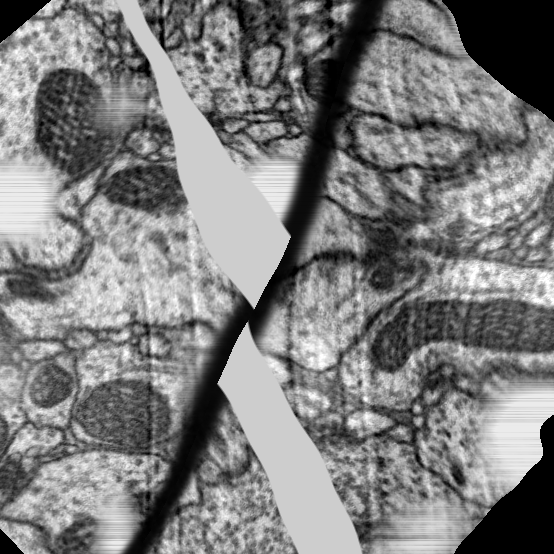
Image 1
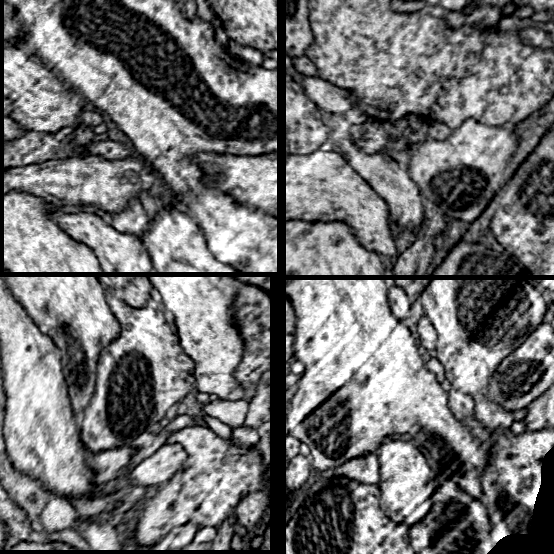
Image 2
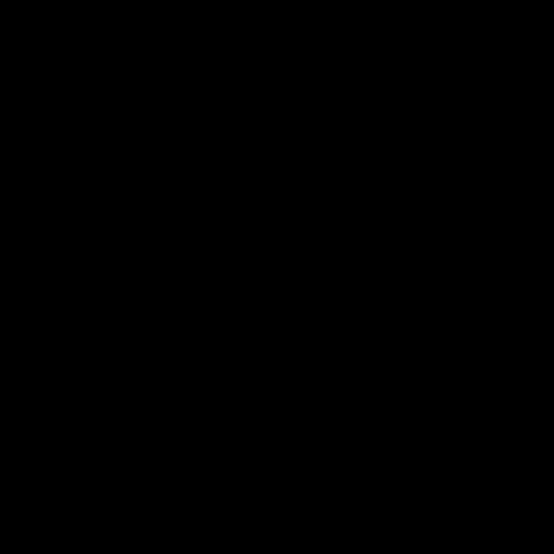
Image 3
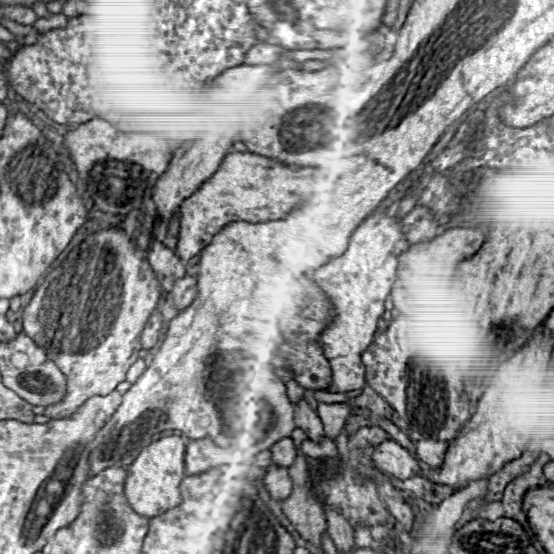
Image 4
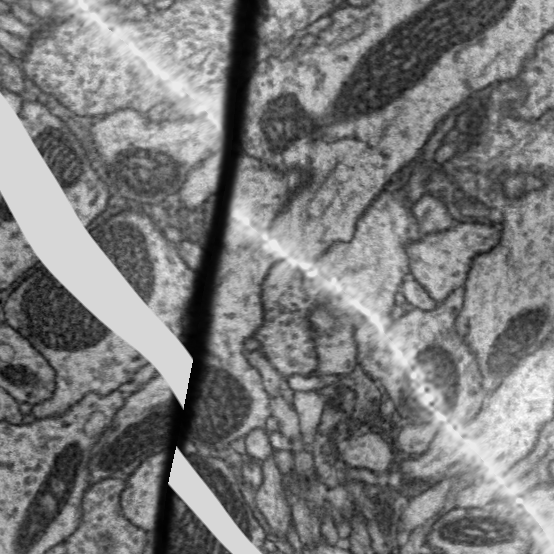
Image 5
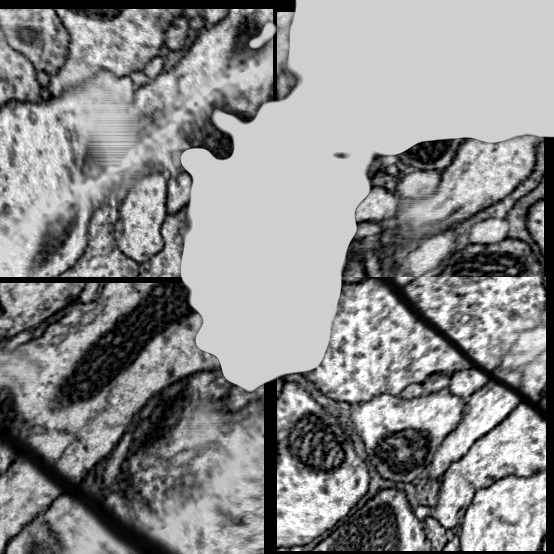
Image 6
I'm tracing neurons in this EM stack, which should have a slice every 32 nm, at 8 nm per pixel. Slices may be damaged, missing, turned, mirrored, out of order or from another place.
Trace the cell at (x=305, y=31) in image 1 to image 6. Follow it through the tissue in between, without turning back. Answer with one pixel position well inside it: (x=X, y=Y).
(x=423, y=184)

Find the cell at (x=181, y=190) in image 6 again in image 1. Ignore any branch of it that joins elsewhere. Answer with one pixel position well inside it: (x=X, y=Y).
(x=72, y=199)

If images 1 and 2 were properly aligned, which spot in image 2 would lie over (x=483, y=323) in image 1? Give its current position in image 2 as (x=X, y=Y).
(x=167, y=71)

